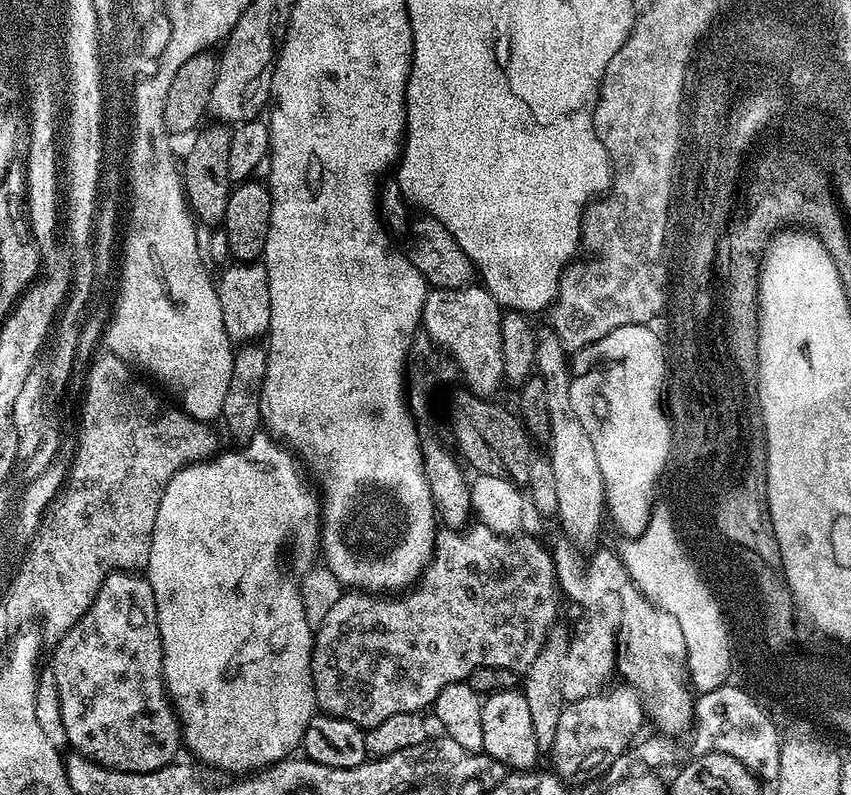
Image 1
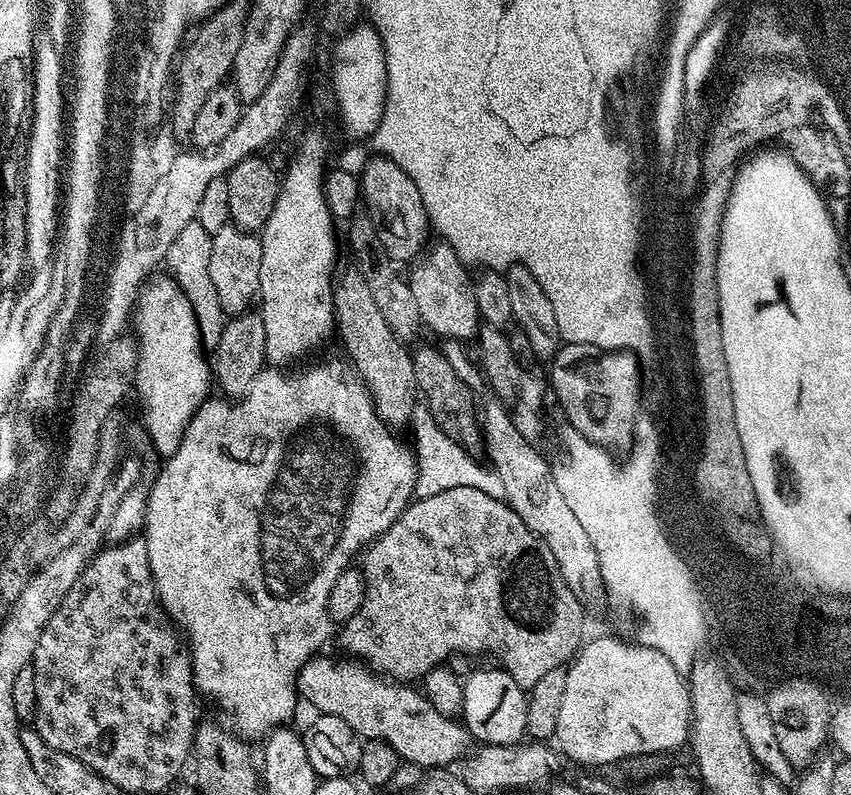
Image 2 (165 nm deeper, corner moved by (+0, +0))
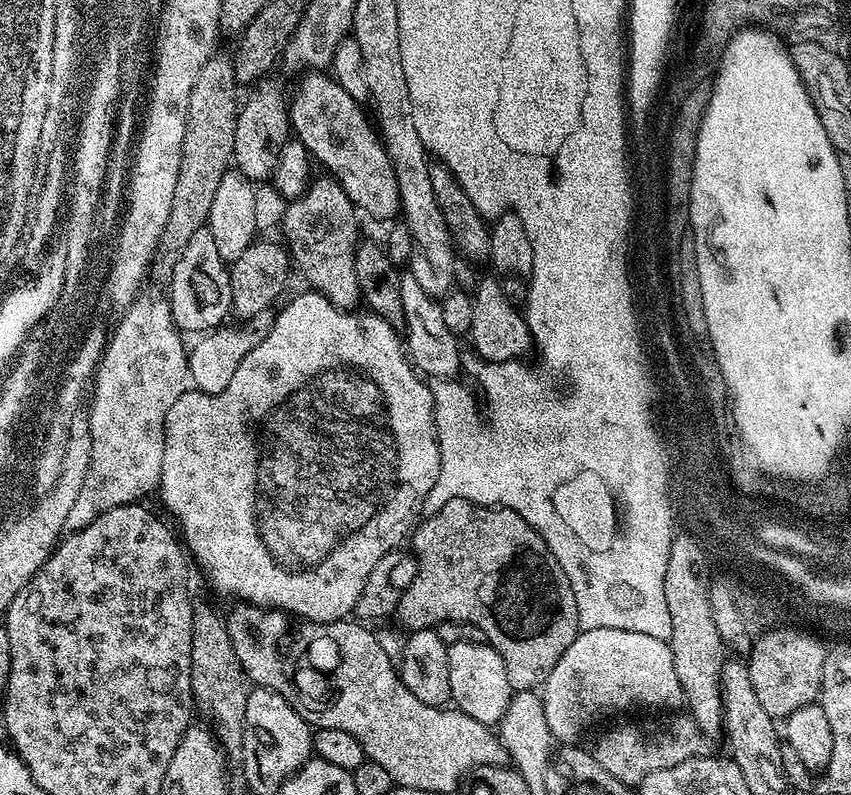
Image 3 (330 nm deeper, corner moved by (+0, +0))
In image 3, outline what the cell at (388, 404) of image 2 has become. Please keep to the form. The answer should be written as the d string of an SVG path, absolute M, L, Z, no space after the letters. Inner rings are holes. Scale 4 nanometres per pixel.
M328 174L320 175L324 176L317 175L300 197L287 201L282 240L290 253L291 263L295 267L297 264L308 279L307 287L320 292L334 306L352 310L362 300L358 273L354 270L358 209L350 202L339 180Z

